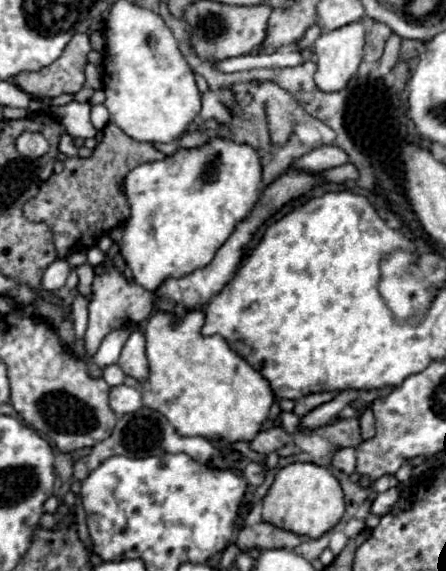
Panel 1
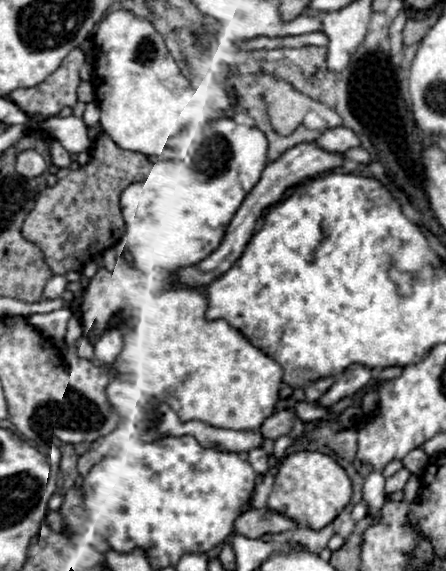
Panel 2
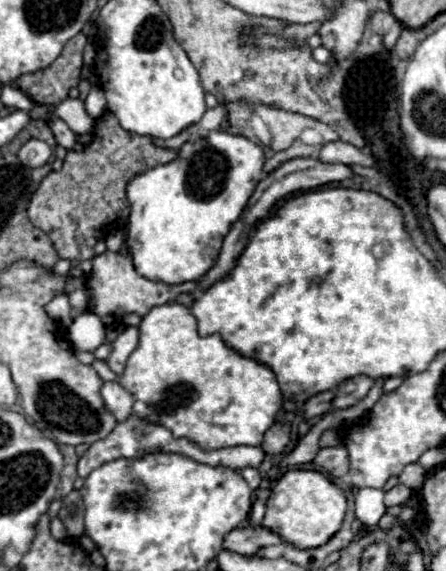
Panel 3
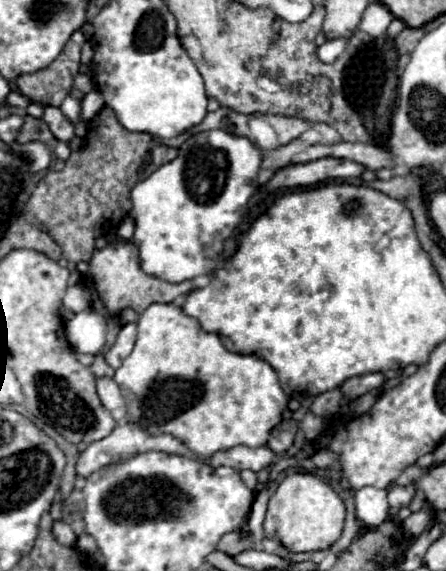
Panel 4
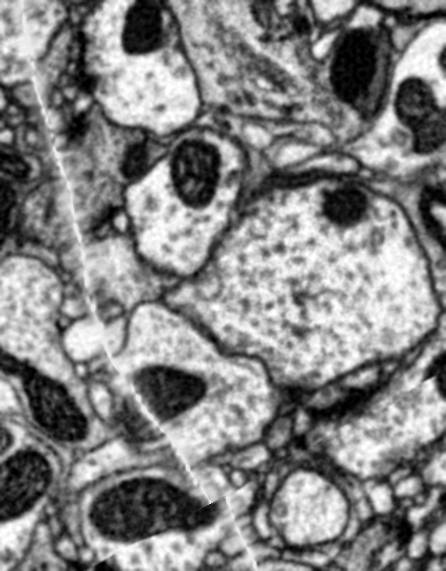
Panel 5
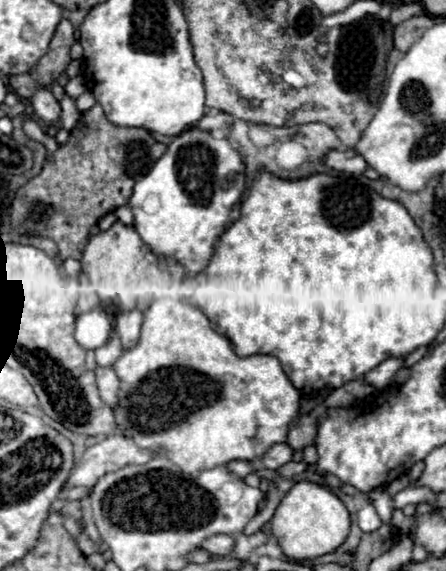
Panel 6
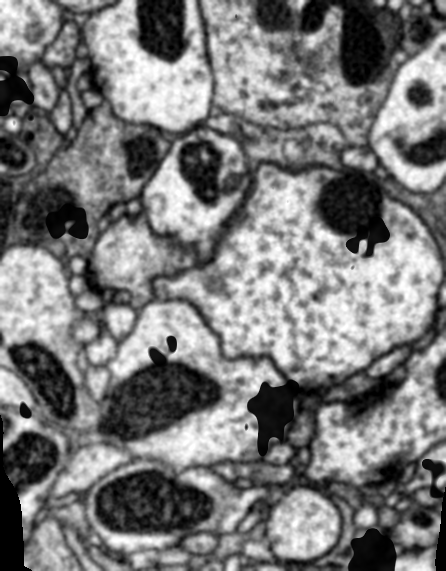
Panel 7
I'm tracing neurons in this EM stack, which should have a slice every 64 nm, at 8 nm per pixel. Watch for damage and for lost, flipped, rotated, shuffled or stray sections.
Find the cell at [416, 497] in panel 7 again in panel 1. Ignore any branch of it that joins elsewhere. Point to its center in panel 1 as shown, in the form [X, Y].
[380, 506]

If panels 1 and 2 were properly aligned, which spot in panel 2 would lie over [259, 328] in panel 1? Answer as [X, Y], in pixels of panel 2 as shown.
[264, 313]

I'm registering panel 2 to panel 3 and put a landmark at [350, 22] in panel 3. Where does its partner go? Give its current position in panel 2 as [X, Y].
[355, 7]

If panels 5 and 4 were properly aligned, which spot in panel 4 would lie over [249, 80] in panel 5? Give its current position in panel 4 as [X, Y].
[258, 81]

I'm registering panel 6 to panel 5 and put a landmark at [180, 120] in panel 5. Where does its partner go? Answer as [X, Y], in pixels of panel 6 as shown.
[182, 121]

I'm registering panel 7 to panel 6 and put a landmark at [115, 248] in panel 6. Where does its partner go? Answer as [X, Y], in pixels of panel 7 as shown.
[122, 248]

